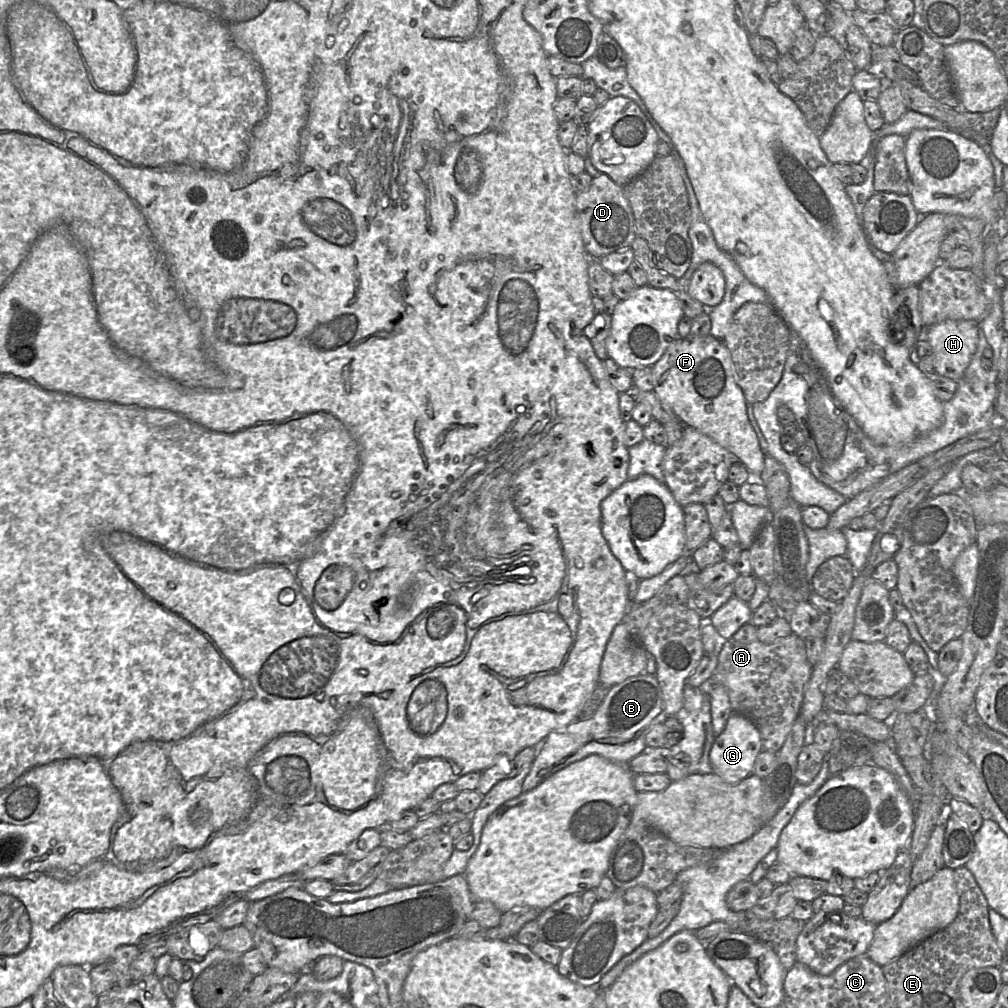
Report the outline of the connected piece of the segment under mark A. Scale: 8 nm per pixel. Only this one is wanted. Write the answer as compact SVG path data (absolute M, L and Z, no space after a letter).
M747 623L729 639L723 640L717 665L709 683L720 684L726 688L732 711L745 715L756 725L763 750L777 753L799 717L804 690L810 680L813 666L807 659L805 639L791 633L773 643L765 644L757 638L756 632L757 627Z

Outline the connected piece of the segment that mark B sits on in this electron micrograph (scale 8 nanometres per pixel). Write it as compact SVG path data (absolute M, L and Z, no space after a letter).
M642 673L612 686L590 718L575 720L560 730L552 731L545 741L537 744L538 753L524 779L522 792L531 791L555 772L592 754L628 764L647 746L645 736L651 724L662 717L662 692L654 674Z

